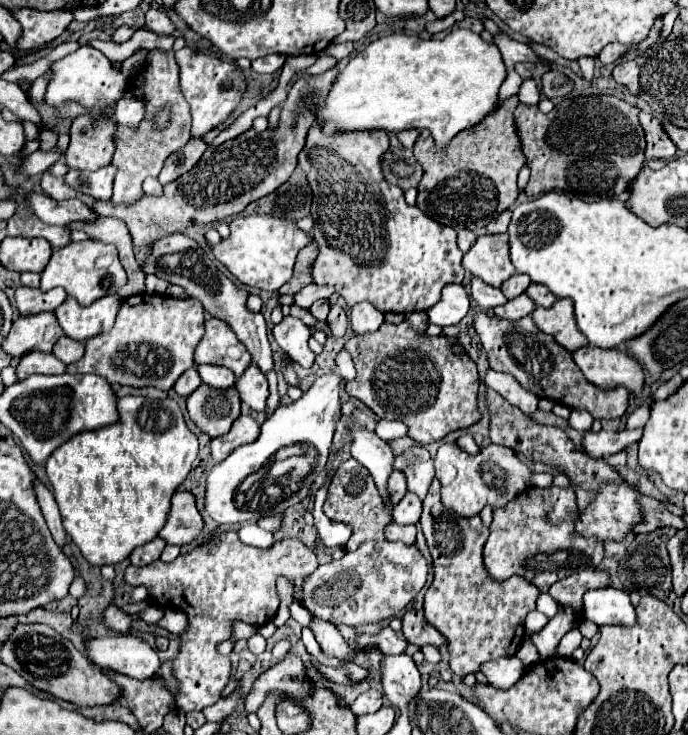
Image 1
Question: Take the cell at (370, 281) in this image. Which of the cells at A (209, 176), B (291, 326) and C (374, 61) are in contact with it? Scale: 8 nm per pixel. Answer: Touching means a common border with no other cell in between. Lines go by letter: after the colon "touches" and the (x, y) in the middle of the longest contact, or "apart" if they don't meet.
A: touches (305, 143)
B: apart
C: touches (349, 129)

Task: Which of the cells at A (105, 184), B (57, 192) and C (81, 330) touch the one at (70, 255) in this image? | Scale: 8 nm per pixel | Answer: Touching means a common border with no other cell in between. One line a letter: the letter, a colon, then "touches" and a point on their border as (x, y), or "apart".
A: apart
B: apart
C: touches (92, 302)

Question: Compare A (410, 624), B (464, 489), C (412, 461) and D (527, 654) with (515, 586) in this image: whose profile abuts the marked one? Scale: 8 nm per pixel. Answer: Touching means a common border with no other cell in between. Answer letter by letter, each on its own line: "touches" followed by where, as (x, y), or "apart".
A: touches (434, 625)
B: touches (454, 512)
C: touches (428, 490)
D: touches (519, 645)

